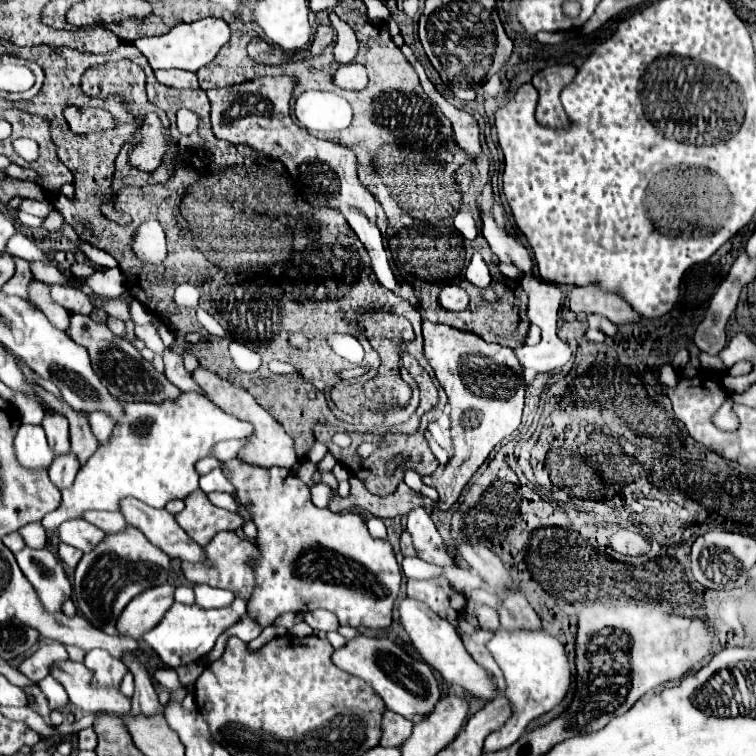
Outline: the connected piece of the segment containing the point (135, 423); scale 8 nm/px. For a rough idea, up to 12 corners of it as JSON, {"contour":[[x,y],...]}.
{"contour":[[199,392],[127,402],[45,530],[123,496],[199,488],[195,462],[253,432]]}

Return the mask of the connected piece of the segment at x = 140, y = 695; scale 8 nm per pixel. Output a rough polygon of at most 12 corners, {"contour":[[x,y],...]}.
{"contour":[[131,654],[125,656],[135,676],[131,710],[125,716],[163,714],[149,674]]}

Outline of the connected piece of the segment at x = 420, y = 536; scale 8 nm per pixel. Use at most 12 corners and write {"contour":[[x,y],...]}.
{"contour":[[425,508],[407,514],[417,558],[455,566]]}

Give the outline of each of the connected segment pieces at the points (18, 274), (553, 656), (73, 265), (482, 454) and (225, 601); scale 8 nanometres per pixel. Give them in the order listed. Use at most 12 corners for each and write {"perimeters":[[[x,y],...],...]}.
{"perimeters":[[[15,258],[16,271],[3,286],[9,296],[29,300],[31,270],[23,258]],[[499,628],[487,648],[513,716],[485,738],[509,748],[571,688],[565,648],[547,632]],[[69,256],[73,276],[89,276],[95,272],[91,264],[79,264]],[[423,322],[423,356],[451,408],[455,456],[431,486],[449,510],[517,430],[511,348]],[[195,584],[197,606],[225,608],[233,592]]]}

